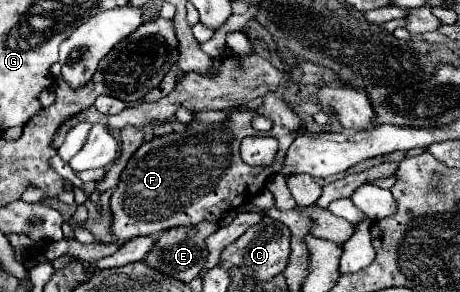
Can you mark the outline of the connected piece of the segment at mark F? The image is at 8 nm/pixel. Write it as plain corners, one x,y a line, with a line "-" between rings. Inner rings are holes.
266,92
256,110
234,106
226,110
194,112
192,122
186,124
182,134
172,132
144,142
126,164
120,184
110,198
112,236
118,242
128,242
138,236
160,236
170,228
196,226
204,220
220,222
224,212
230,212
260,194
270,172
258,172
258,168
250,168
240,158
242,138
258,134
250,126
256,112
274,120
274,128
266,136
274,136
280,142
280,152
286,152
300,132
302,120
276,92

